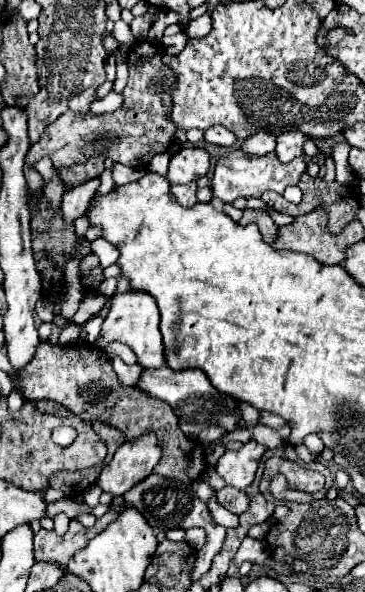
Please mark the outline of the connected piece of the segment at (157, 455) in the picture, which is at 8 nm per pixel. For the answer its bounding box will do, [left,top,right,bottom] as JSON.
[97,432,161,496]

